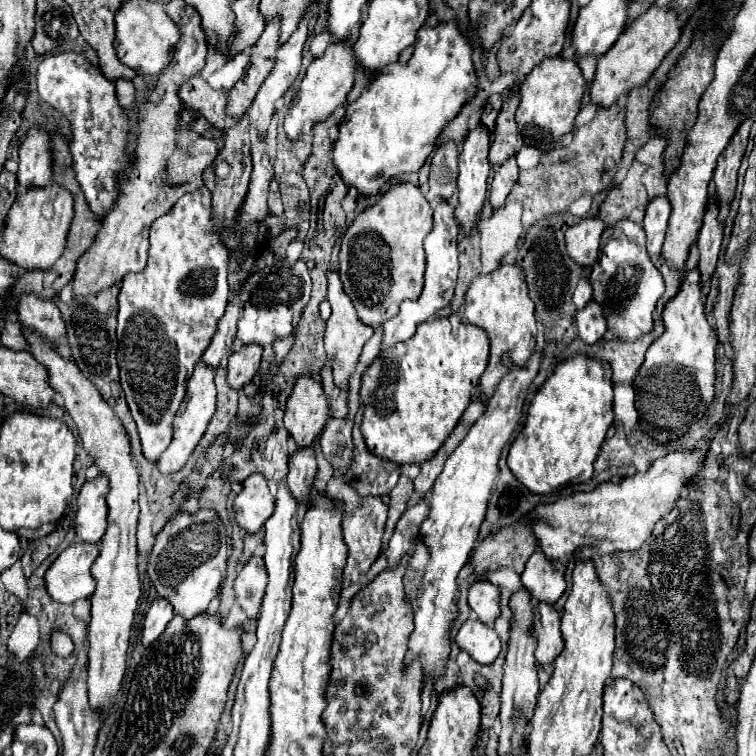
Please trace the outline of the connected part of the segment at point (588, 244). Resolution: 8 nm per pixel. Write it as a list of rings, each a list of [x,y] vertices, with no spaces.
[[[586,217],[580,223],[572,225],[566,231],[566,249],[570,257],[584,267],[592,267],[598,259],[600,237],[604,229],[606,223],[600,217]]]

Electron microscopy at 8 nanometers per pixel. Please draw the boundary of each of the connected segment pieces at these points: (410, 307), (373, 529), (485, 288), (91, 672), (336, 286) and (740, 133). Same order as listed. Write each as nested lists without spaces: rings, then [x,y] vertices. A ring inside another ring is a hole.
[[[440,199],[438,203],[432,203],[434,209],[434,229],[432,233],[424,239],[424,249],[426,249],[426,275],[424,275],[424,291],[420,299],[416,301],[404,301],[400,305],[400,313],[392,317],[390,321],[384,323],[384,335],[382,335],[382,349],[394,347],[400,341],[408,341],[414,333],[416,327],[422,321],[428,321],[430,317],[436,315],[436,311],[444,309],[456,287],[456,275],[458,275],[458,223],[454,219],[454,207],[446,199]]]
[[[332,477],[328,481],[326,493],[338,501],[344,503],[344,521],[342,521],[342,531],[344,531],[344,541],[348,545],[348,563],[344,569],[344,587],[360,583],[362,575],[366,575],[372,567],[372,563],[378,559],[380,549],[382,549],[382,535],[384,535],[384,523],[386,523],[386,513],[388,505],[382,501],[382,497],[360,497],[350,485],[344,483],[342,477]]]
[[[502,265],[500,269],[494,269],[486,275],[478,275],[466,293],[466,307],[462,321],[482,327],[490,337],[490,361],[484,375],[480,377],[480,391],[484,391],[484,395],[492,395],[492,391],[500,383],[502,355],[508,353],[514,365],[524,365],[536,345],[538,327],[522,267]]]
[[[24,295],[18,303],[18,315],[24,327],[24,335],[30,343],[30,353],[48,369],[50,385],[64,399],[66,411],[72,415],[78,433],[82,437],[84,449],[96,459],[100,473],[110,479],[108,493],[108,529],[102,537],[102,547],[96,563],[92,565],[92,575],[96,579],[96,591],[92,599],[92,621],[88,625],[88,699],[96,713],[102,713],[114,705],[114,699],[122,687],[126,671],[126,655],[130,647],[130,633],[134,623],[134,613],[140,597],[140,579],[136,569],[136,523],[138,523],[138,471],[130,459],[130,441],[114,411],[102,399],[100,391],[78,371],[78,367],[62,357],[58,351],[60,341],[68,341],[66,323],[52,301],[44,301],[36,295]]]
[[[328,273],[328,303],[332,305],[332,315],[326,321],[326,333],[324,333],[324,345],[326,345],[326,353],[328,359],[332,363],[332,371],[334,371],[334,385],[342,391],[348,391],[348,383],[352,373],[356,371],[356,365],[360,361],[362,355],[362,347],[364,343],[374,335],[374,329],[370,325],[364,325],[358,317],[356,317],[356,309],[352,307],[348,295],[342,289],[340,277],[338,273]]]
[[[746,119],[740,129],[734,133],[734,137],[730,139],[730,145],[722,151],[720,159],[718,159],[718,167],[714,171],[714,183],[716,183],[716,197],[718,201],[730,201],[736,189],[736,175],[740,169],[740,161],[746,153],[746,145],[748,145],[748,137],[750,137],[750,127],[752,127],[752,119]]]

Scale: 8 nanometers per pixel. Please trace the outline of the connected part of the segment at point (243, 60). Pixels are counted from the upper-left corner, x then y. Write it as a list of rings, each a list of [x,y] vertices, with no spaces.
[[[252,47],[244,49],[242,53],[238,53],[236,57],[232,57],[222,69],[218,69],[212,77],[208,77],[208,83],[214,87],[214,89],[230,89],[238,77],[242,75],[246,63],[248,63],[248,55],[252,53]]]

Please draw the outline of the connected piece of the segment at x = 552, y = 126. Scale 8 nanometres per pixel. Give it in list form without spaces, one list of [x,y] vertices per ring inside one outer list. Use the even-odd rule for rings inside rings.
[[[562,57],[544,59],[522,83],[520,83],[520,105],[516,109],[516,123],[520,135],[528,147],[550,151],[564,133],[574,129],[574,117],[580,111],[580,103],[586,91],[586,81],[576,61]]]

